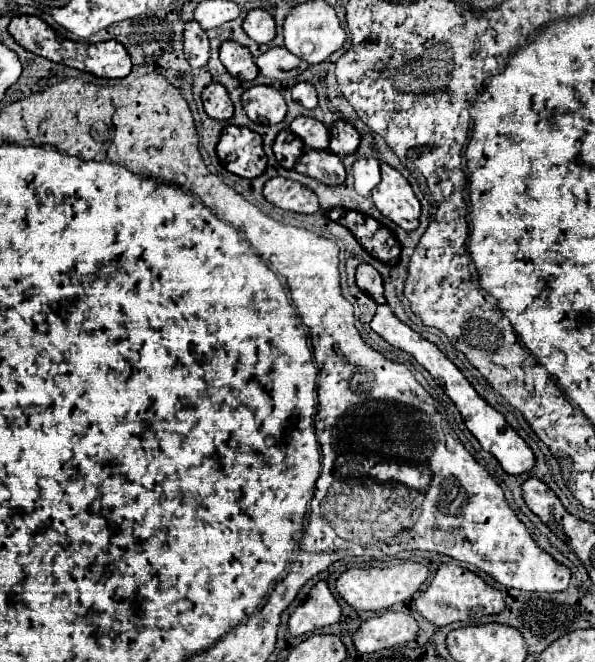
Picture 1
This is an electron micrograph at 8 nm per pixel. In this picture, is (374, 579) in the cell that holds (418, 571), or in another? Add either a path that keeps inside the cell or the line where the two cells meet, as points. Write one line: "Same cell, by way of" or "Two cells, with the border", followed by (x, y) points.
Same cell, by way of (397, 583)

